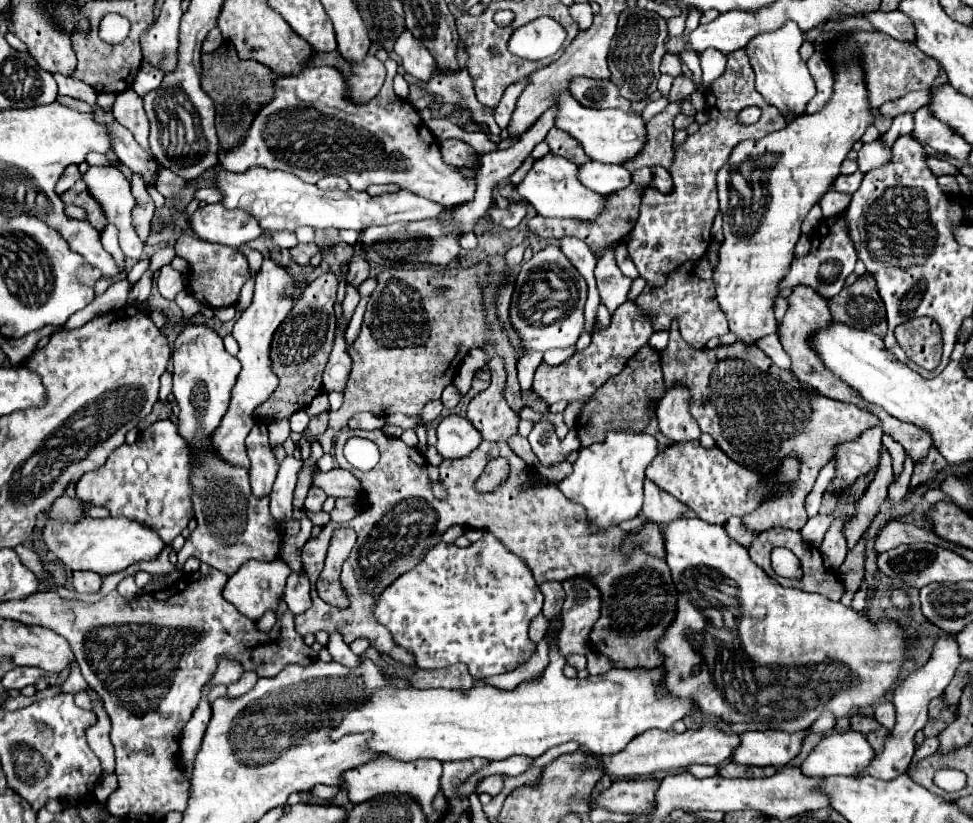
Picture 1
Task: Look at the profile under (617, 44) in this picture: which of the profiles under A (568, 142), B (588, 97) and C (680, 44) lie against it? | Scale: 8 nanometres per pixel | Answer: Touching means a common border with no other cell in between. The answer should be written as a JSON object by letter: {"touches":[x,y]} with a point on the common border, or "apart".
{"A":"apart","B":{"touches":[619,91]},"C":{"touches":[665,43]}}

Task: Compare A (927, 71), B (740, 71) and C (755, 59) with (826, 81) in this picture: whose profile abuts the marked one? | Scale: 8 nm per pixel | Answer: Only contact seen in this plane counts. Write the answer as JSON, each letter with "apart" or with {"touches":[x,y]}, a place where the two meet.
{"A":{"touches":[827,60]},"B":"apart","C":{"touches":[814,86]}}

